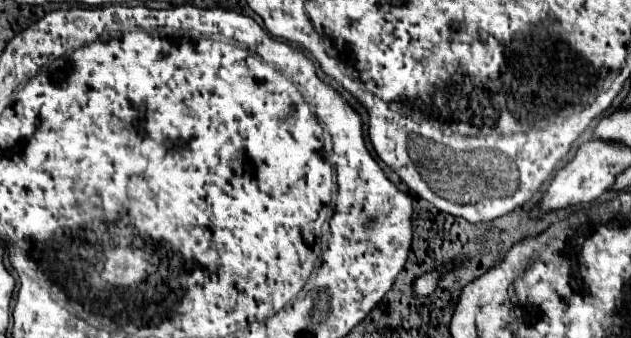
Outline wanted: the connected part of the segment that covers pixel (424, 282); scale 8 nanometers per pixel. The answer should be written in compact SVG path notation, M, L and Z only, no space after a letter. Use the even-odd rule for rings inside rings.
M431 271L429 275L419 277L419 279L415 281L413 289L415 289L415 293L417 293L417 295L429 295L429 293L435 289L437 281L439 281L439 271Z

